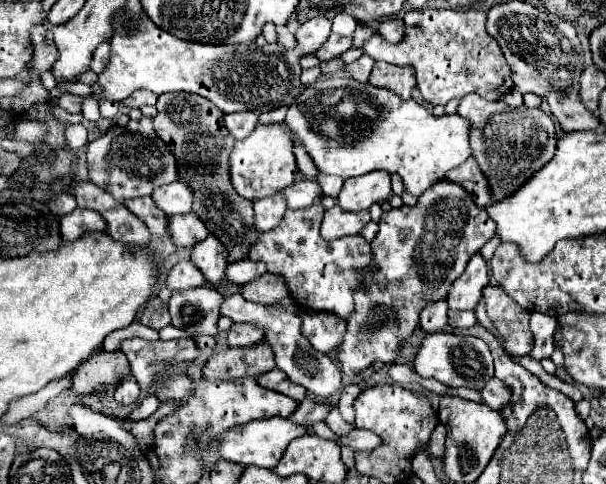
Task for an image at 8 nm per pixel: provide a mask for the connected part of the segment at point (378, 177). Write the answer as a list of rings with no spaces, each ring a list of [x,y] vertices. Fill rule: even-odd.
[[[378,170],[366,173],[366,177],[352,177],[344,181],[344,187],[338,195],[338,205],[346,211],[362,211],[372,203],[382,203],[390,199],[390,175]]]

